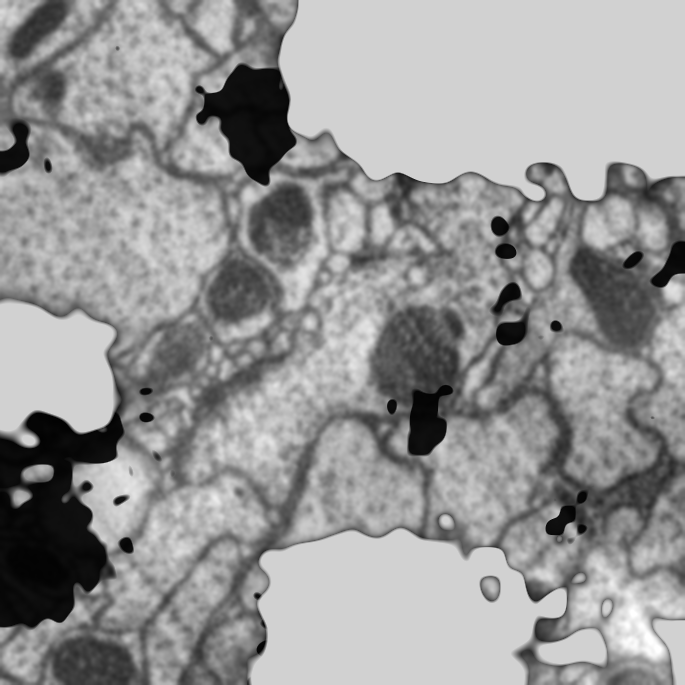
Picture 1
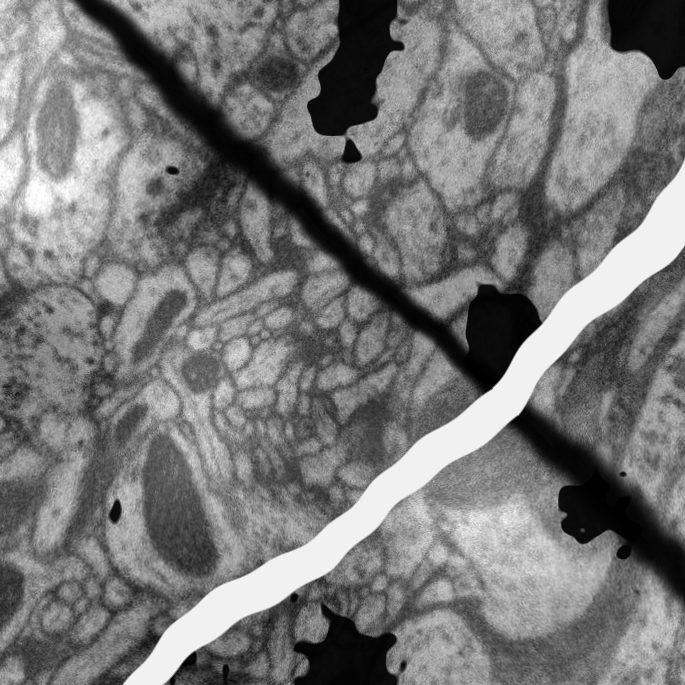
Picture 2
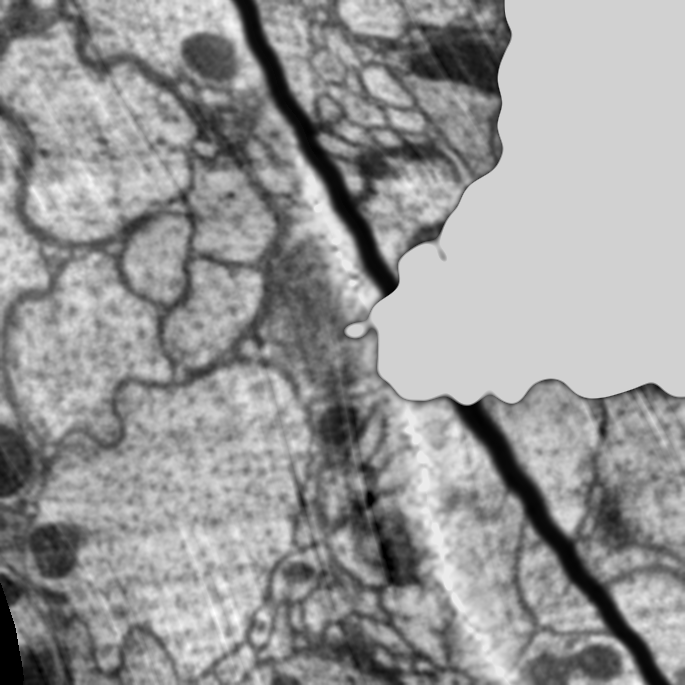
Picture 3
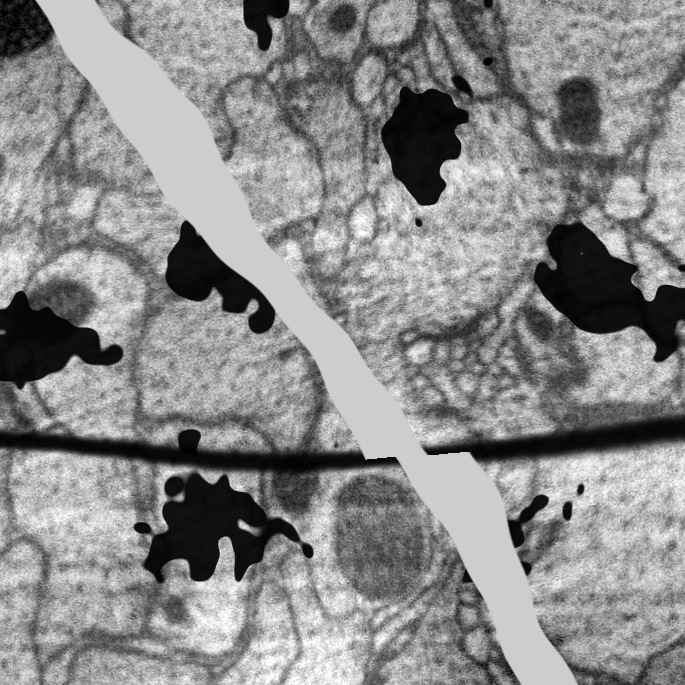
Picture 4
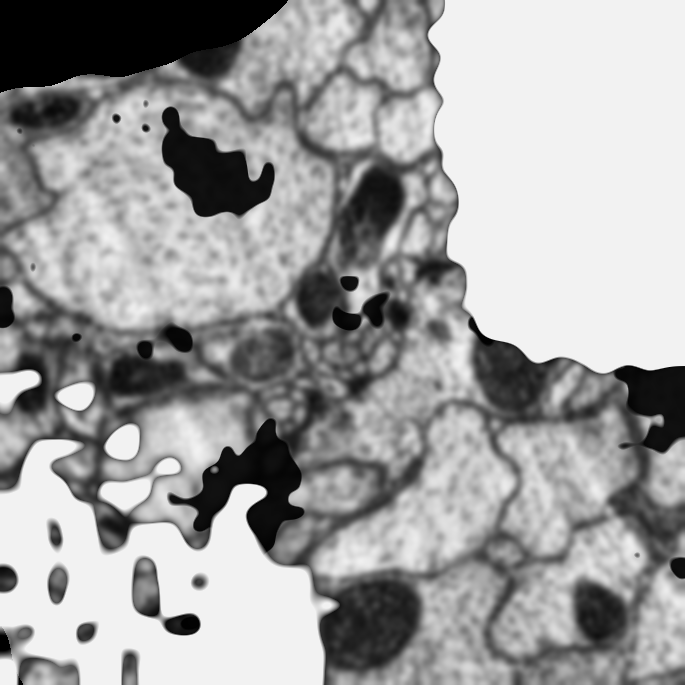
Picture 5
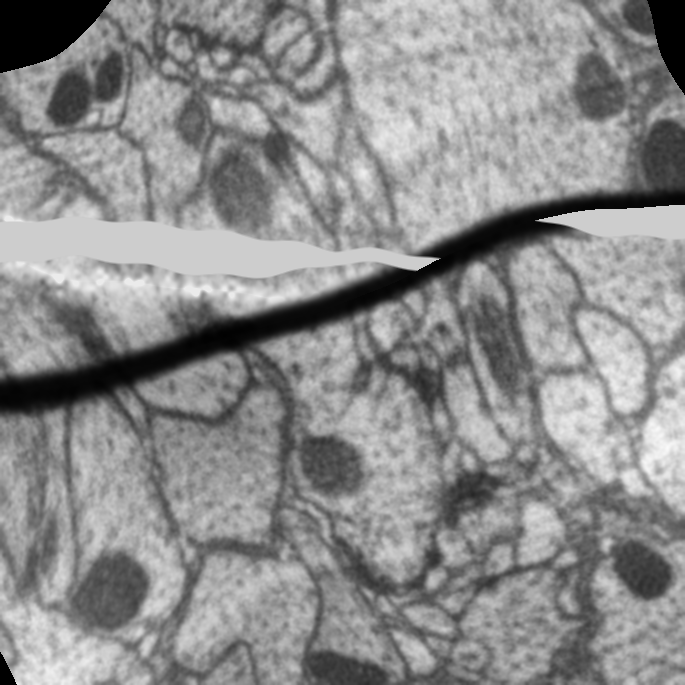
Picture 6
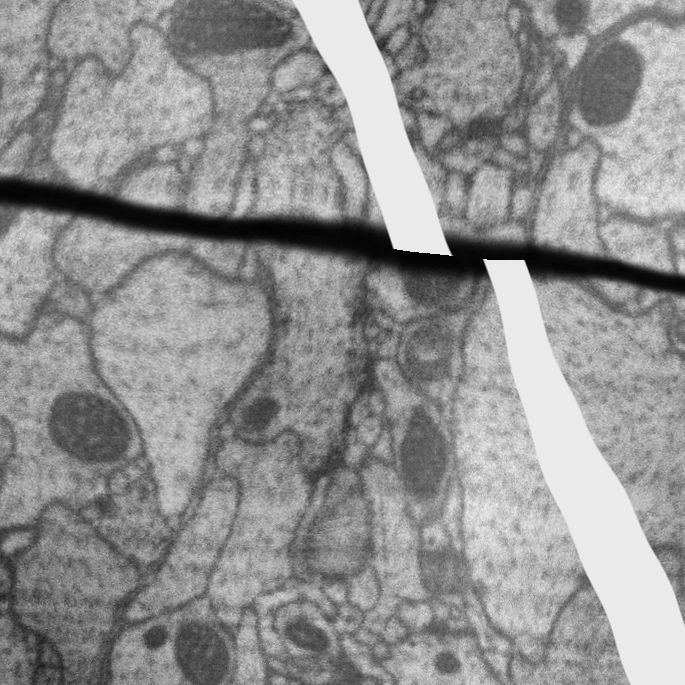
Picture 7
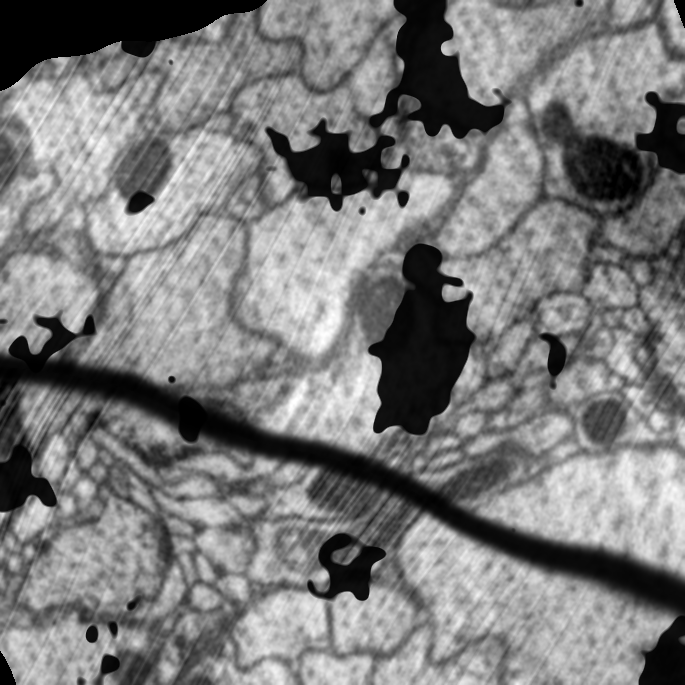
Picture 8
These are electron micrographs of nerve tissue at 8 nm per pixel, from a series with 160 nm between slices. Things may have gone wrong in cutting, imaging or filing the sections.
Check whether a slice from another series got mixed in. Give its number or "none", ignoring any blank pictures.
2

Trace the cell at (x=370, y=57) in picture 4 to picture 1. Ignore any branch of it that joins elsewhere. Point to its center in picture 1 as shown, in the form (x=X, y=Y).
(x=537, y=267)

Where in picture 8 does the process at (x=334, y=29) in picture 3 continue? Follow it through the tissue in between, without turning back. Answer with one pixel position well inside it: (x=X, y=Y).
(x=36, y=515)

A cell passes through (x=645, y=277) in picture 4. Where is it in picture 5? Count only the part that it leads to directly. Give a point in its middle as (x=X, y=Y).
(x=399, y=49)

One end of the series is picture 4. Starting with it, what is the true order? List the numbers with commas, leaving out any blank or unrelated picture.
4, 6, 3, 8, 7, 1, 5

